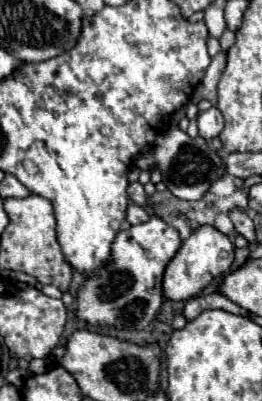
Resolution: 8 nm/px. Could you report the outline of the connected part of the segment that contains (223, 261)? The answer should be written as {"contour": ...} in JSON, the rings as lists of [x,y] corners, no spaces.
{"contour":[[[198,226],[192,234],[182,242],[182,248],[176,252],[172,262],[164,272],[164,296],[170,300],[186,300],[198,294],[204,286],[208,286],[214,278],[224,276],[234,260],[234,244],[232,240],[216,230],[214,226]]]}

